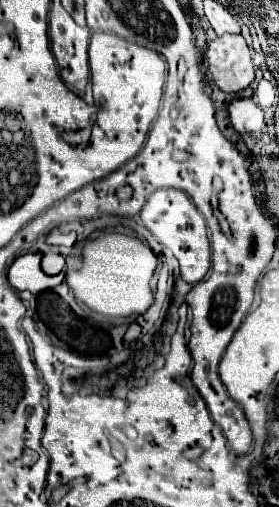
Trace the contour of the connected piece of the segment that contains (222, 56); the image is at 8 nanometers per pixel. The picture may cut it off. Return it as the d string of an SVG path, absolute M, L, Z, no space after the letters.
M241 33L221 35L207 47L209 71L219 89L237 93L255 79L249 45Z

